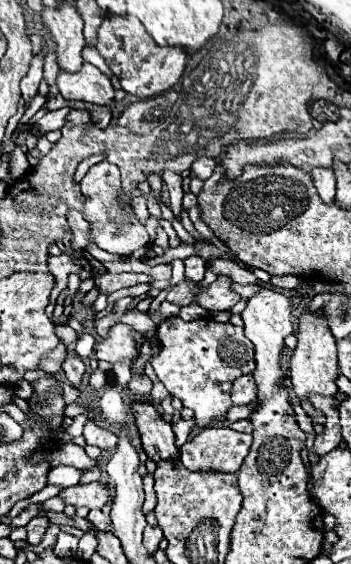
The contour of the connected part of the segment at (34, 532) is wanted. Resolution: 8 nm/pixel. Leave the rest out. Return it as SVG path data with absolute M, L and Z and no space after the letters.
M45 517L31 519L27 523L27 527L25 527L27 529L27 543L29 545L39 545L41 539L43 539L43 535L45 535L45 531L47 531L47 527L49 527L49 521Z

